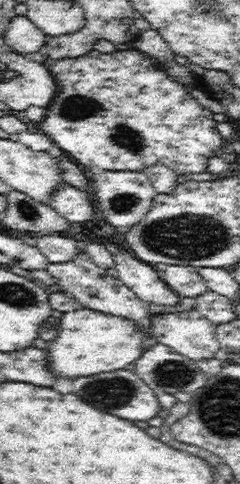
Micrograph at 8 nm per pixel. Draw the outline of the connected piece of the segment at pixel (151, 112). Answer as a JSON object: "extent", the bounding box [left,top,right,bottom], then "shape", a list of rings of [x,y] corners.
{"extent":[42,48,223,174],"shape":[[[130,48],[128,50],[116,50],[112,53],[100,53],[95,49],[90,52],[78,56],[77,58],[64,58],[56,62],[50,63],[51,73],[56,79],[58,85],[58,92],[54,100],[46,108],[46,116],[42,120],[42,132],[48,135],[66,155],[78,162],[82,167],[90,172],[95,170],[111,170],[111,171],[144,171],[146,167],[163,164],[171,168],[176,174],[188,174],[190,172],[206,172],[208,158],[214,156],[214,150],[222,146],[223,136],[217,129],[217,122],[214,121],[207,108],[204,108],[195,98],[188,88],[182,83],[178,83],[166,74],[166,70],[160,68],[159,62],[149,57],[148,55],[138,51],[137,49]]]}

